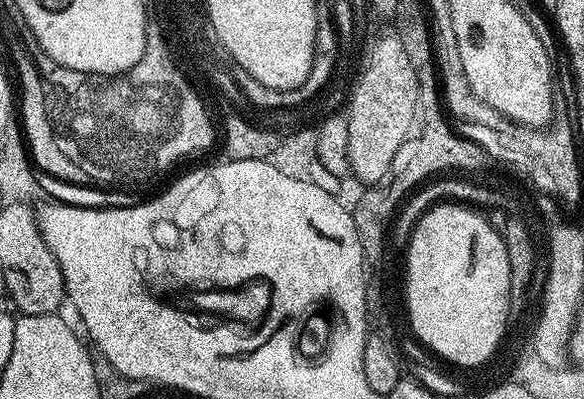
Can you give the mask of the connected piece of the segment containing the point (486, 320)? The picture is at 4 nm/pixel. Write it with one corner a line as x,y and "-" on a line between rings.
440,209
433,212
431,217
423,220
423,226
416,232
415,250
411,253
409,261
409,304
415,312
415,328
420,329
423,337
428,337
437,348
443,353
455,356
455,361
479,361
481,356
484,361
490,362
495,353
495,348
499,345
499,340
505,337
508,332
509,303
511,302
511,284
509,283
509,255
505,251
503,235
497,234
489,227
486,216
479,211
468,211
463,213
463,209

